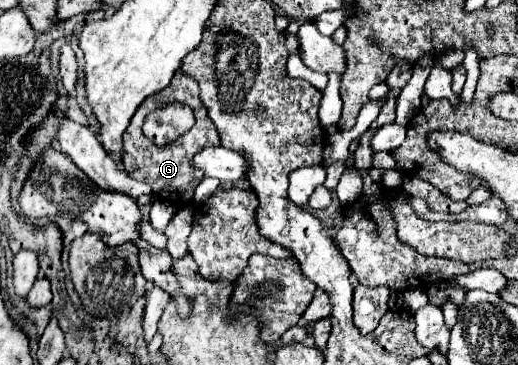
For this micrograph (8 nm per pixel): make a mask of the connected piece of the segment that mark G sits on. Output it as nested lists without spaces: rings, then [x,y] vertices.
[[[181,73],[181,75],[175,75],[175,79],[171,81],[169,87],[171,87],[171,91],[167,91],[167,89],[163,91],[163,105],[171,105],[175,101],[183,101],[185,105],[191,105],[191,109],[195,109],[195,125],[191,127],[191,131],[187,131],[183,137],[179,137],[179,141],[171,141],[171,145],[167,145],[167,147],[151,145],[151,141],[147,141],[147,137],[143,137],[141,127],[143,127],[147,113],[159,109],[157,107],[159,103],[143,103],[139,107],[139,111],[135,113],[135,117],[131,119],[127,133],[123,135],[123,165],[125,165],[125,171],[127,171],[129,177],[133,177],[137,181],[145,181],[147,185],[151,185],[153,193],[159,199],[165,199],[175,207],[187,207],[193,201],[195,187],[201,183],[201,181],[195,181],[195,179],[203,177],[201,171],[191,167],[191,157],[193,157],[195,151],[199,151],[203,147],[219,145],[219,137],[217,137],[217,131],[215,131],[215,125],[207,117],[207,109],[203,107],[201,99],[199,99],[197,83],[191,77],[187,77],[185,73]]]

